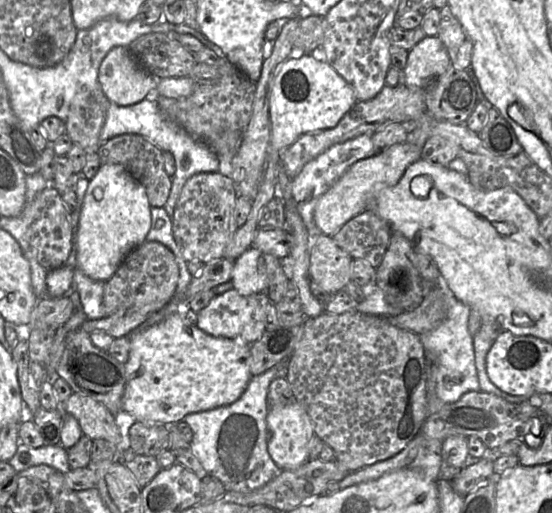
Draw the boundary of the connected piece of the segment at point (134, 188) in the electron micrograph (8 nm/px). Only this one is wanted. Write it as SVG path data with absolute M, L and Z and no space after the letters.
M103 164L90 180L80 213L76 262L88 277L106 282L124 257L146 241L151 205L144 186L119 164Z

